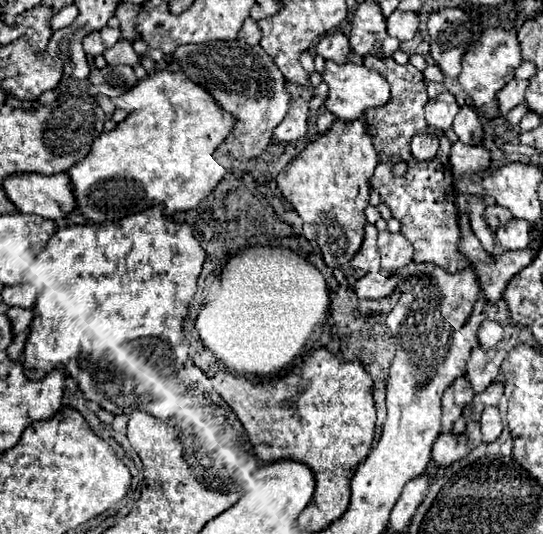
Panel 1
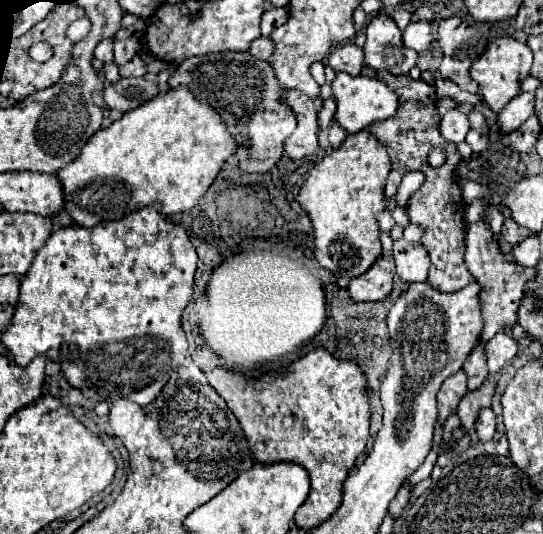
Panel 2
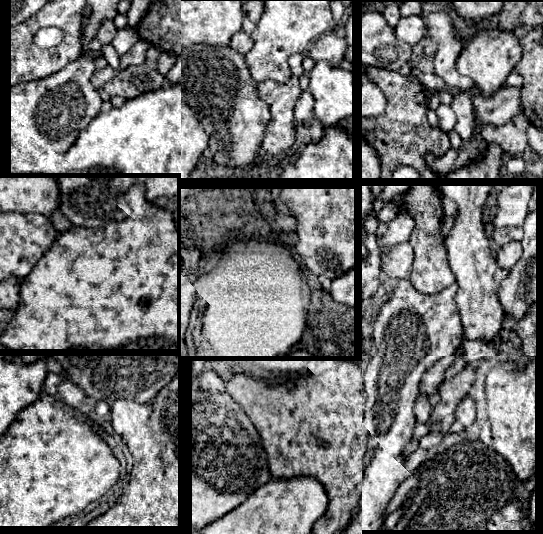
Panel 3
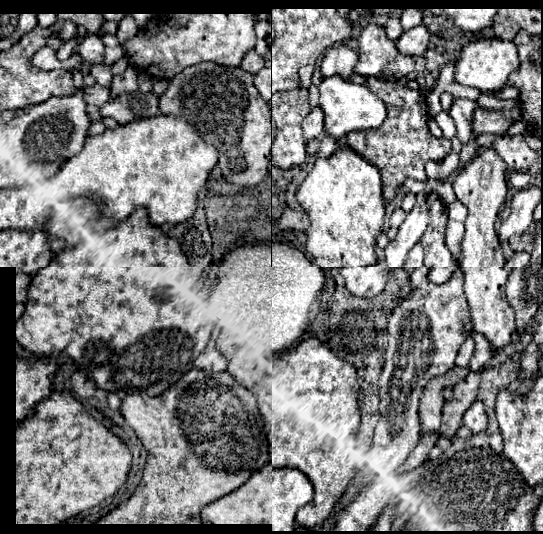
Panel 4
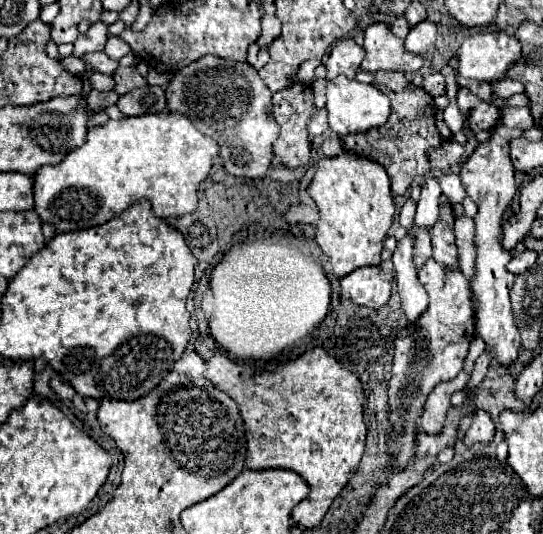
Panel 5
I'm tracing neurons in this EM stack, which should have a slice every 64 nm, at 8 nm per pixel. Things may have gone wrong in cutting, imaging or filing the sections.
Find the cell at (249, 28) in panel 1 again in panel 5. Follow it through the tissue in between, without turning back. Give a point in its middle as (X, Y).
(259, 56)

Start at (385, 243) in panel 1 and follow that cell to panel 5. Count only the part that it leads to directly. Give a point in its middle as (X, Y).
(423, 240)

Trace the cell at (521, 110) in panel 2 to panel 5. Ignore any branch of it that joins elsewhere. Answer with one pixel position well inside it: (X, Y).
(484, 117)

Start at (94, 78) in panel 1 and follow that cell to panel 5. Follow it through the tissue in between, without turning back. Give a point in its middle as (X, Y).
(143, 101)

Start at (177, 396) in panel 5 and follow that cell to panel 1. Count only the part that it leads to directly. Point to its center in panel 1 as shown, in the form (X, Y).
(200, 463)

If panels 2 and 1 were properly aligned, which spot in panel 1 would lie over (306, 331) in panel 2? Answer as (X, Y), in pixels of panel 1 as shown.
(310, 332)

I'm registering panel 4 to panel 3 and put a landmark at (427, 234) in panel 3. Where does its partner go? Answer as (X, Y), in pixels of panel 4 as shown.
(436, 239)

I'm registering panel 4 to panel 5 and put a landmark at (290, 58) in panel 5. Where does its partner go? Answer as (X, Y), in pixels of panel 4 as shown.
(283, 62)

